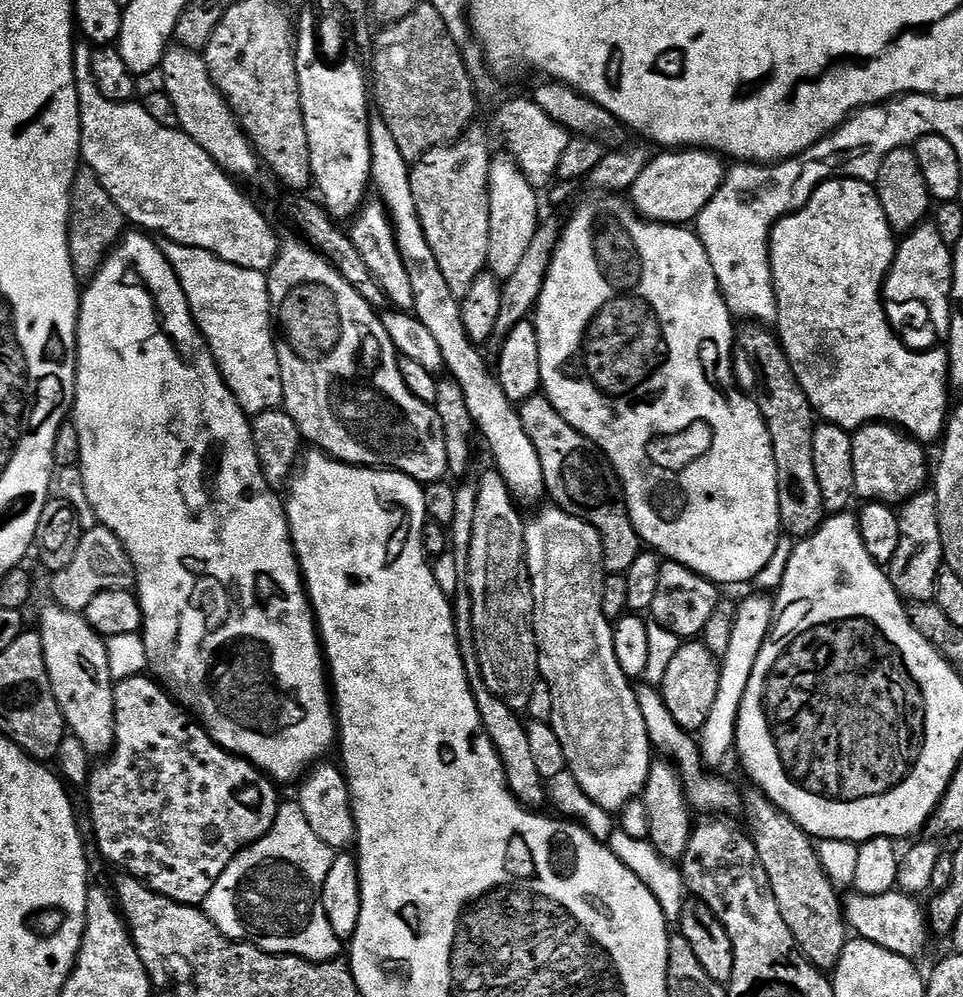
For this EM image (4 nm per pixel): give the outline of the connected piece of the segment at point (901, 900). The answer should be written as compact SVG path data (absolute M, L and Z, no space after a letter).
M893 890L882 895L862 895L857 892L843 901L845 923L861 939L874 942L883 949L897 953L908 959L915 959L924 948L926 942L926 914L915 897L908 896L899 890Z

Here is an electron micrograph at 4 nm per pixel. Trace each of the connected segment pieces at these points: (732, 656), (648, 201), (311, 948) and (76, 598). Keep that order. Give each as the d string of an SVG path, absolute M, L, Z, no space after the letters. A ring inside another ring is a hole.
M752 596L749 600L740 600L736 609L734 634L730 638L730 646L722 658L720 665L720 685L718 698L714 698L714 710L710 710L710 718L706 718L704 727L698 733L700 755L703 763L720 764L733 751L736 742L736 719L740 713L740 703L746 694L746 686L750 682L750 674L754 670L754 662L758 662L760 647L764 639L772 631L774 623L774 604L764 596Z
M664 150L659 154L649 159L630 189L634 207L643 219L654 224L687 225L695 221L722 186L725 161L711 150Z
M275 815L271 822L272 829L266 835L249 844L226 866L204 900L203 911L228 939L255 944L273 956L297 956L304 952L304 960L335 960L341 955L335 927L313 918L316 905L326 893L324 883L334 872L328 866L328 852L324 852L329 844L314 830L308 832L308 821L304 824L304 836L292 824L280 824ZM296 860L304 860L304 876L296 876Z
M97 526L83 533L77 553L70 566L55 573L52 579L51 599L68 612L84 614L90 602L104 591L129 591L136 587L136 567L125 550L124 543L111 530Z

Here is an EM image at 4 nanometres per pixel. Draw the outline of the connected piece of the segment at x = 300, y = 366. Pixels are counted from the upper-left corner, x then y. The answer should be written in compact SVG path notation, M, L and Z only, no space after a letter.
M303 239L300 240L288 240L285 244L283 241L279 245L276 260L266 273L268 278L268 297L272 303L272 318L275 327L278 329L276 353L278 354L280 377L282 378L283 411L287 412L290 418L294 420L300 429L301 437L307 443L309 440L312 446L331 456L334 460L340 460L344 464L355 464L361 468L378 468L401 472L410 478L414 478L422 486L441 483L449 475L444 421L441 413L436 413L437 409L433 405L414 398L414 394L410 394L406 382L402 382L400 356L390 338L390 334L386 330L383 319L378 315L377 309L369 305L355 286L351 285L337 268L332 267L328 260L312 244L305 242Z

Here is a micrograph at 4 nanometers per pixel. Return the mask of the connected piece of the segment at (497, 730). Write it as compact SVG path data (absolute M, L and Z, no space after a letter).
M476 648L460 650L463 658L464 669L467 672L468 685L475 696L478 706L479 716L482 718L483 726L491 738L492 745L495 746L496 753L499 755L503 764L504 772L507 775L508 788L526 806L536 806L536 804L546 798L546 786L544 779L536 768L529 731L526 732L520 720L521 717L513 711L504 700L498 698L496 694L485 684L482 678L481 660Z

